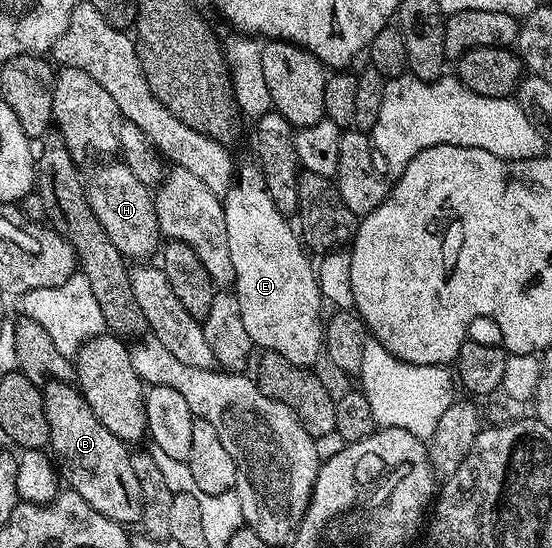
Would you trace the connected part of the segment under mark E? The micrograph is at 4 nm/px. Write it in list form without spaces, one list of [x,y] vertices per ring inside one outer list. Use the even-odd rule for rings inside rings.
[[[255,165],[249,167],[242,166],[239,168],[238,174],[235,176],[235,182],[228,191],[227,195],[222,199],[224,205],[224,216],[226,217],[226,241],[230,244],[230,261],[234,265],[234,273],[236,281],[234,284],[234,294],[238,297],[238,306],[242,309],[242,322],[246,325],[246,333],[250,333],[253,344],[257,348],[264,351],[273,351],[274,353],[282,353],[282,357],[286,357],[286,361],[294,361],[294,365],[299,367],[312,367],[316,358],[321,358],[322,348],[324,345],[324,323],[322,315],[320,319],[320,303],[322,304],[322,296],[320,294],[320,286],[316,280],[316,267],[311,263],[309,252],[306,250],[301,236],[298,234],[297,228],[290,224],[289,216],[283,215],[274,205],[274,201],[270,201],[270,193],[266,189],[264,179],[260,176],[260,168]]]

